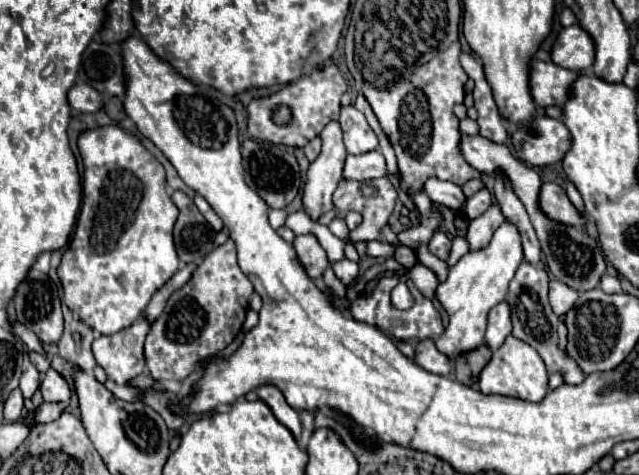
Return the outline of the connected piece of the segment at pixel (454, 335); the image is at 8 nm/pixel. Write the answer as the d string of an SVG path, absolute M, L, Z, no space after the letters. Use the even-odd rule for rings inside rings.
M503 222L495 230L487 248L465 254L455 266L449 268L447 280L441 282L435 292L437 300L449 314L449 326L435 340L435 346L439 352L443 352L449 360L455 360L455 356L471 352L483 344L487 314L493 306L505 300L509 282L515 276L517 264L521 264L521 260L523 260L521 236L517 228L513 228L513 224Z

